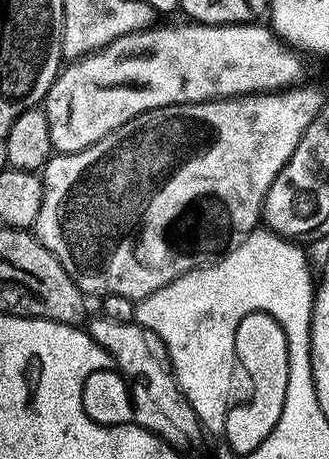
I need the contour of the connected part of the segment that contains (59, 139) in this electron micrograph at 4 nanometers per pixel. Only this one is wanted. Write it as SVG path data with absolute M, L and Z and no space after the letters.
M184 22L181 28L160 28L154 26L149 30L142 32L131 32L122 38L112 40L107 47L91 56L81 59L79 62L72 64L63 69L57 75L56 81L50 86L50 90L44 95L42 101L42 111L44 113L44 122L48 125L48 138L52 143L53 149L57 153L81 152L83 148L89 148L94 142L106 138L109 132L118 130L128 120L141 116L144 112L149 112L155 108L168 108L171 104L200 104L203 100L218 100L230 96L242 96L247 94L259 94L271 90L280 90L285 86L291 85L292 80L300 72L300 64L296 61L297 55L286 47L272 31L271 27L260 25L260 22L250 24L201 24L199 22Z

